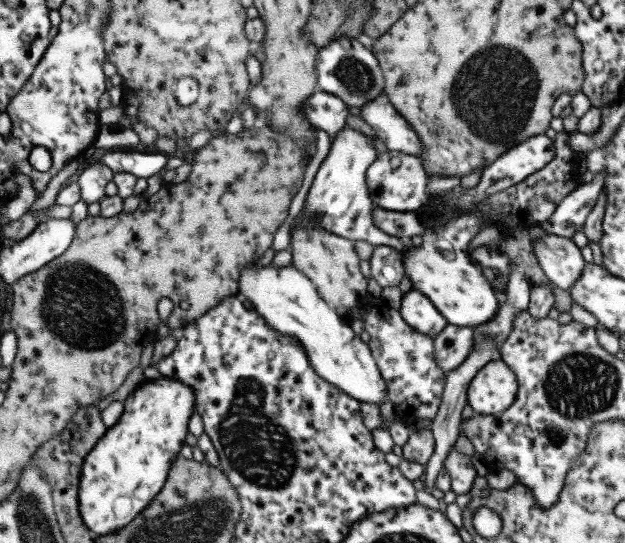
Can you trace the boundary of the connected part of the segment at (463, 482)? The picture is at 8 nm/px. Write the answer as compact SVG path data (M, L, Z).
M455 448L447 455L444 469L448 471L451 478L451 491L457 496L475 492L473 484L477 473L473 467L470 457L462 455Z

